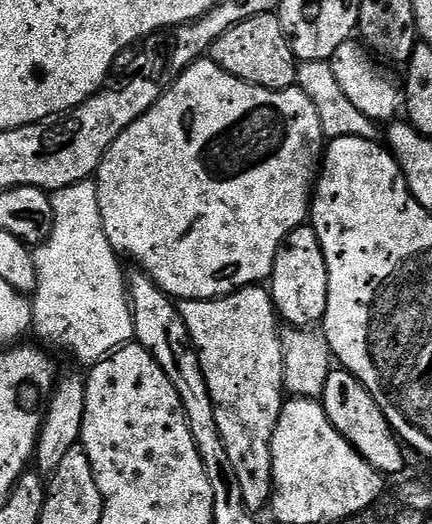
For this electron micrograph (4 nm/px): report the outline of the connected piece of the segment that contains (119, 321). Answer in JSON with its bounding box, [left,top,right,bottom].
[31,179,134,366]

